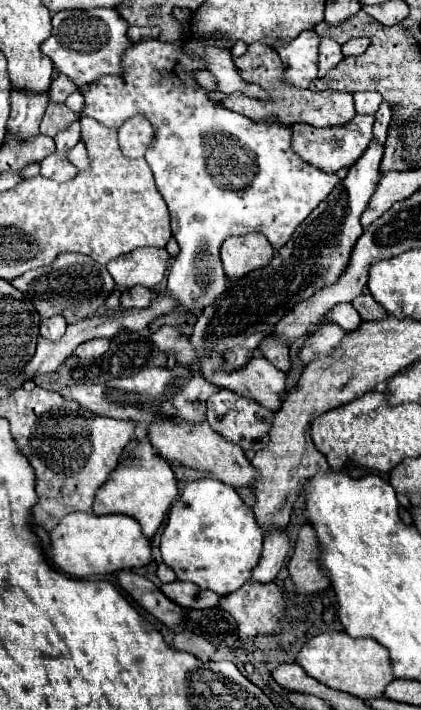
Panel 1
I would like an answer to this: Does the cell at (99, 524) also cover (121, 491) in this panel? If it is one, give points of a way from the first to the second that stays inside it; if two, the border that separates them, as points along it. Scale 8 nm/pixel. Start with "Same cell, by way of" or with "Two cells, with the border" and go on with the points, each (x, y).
Two cells, with the border (91, 511), (95, 512), (95, 515), (113, 513), (130, 515), (141, 524), (143, 535), (150, 538)

